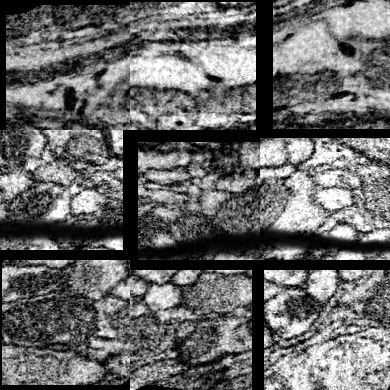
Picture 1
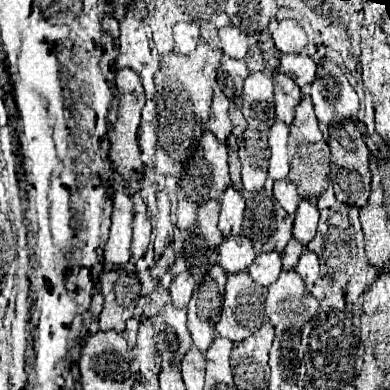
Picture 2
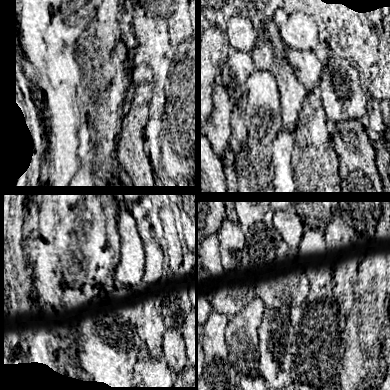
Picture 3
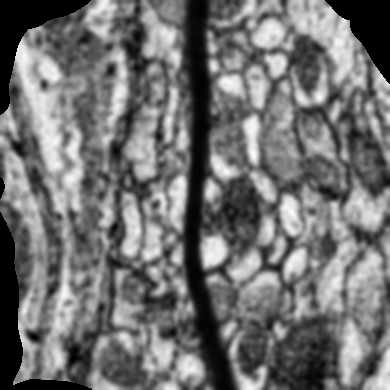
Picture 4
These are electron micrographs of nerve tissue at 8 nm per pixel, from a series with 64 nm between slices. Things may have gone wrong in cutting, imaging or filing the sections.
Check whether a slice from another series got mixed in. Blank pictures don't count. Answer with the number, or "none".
none

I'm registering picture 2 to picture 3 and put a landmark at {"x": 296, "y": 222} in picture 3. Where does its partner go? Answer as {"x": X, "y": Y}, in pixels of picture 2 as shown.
{"x": 291, "y": 187}

